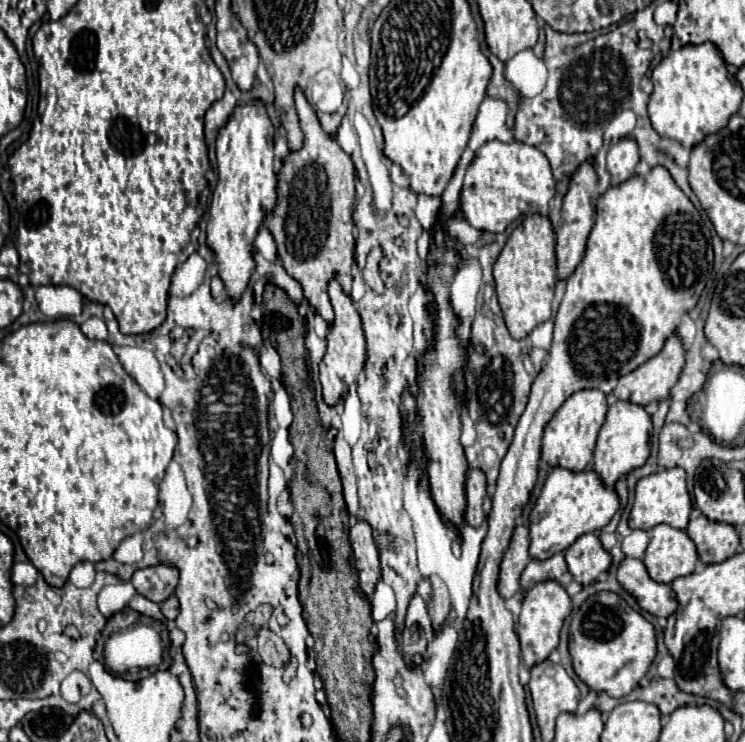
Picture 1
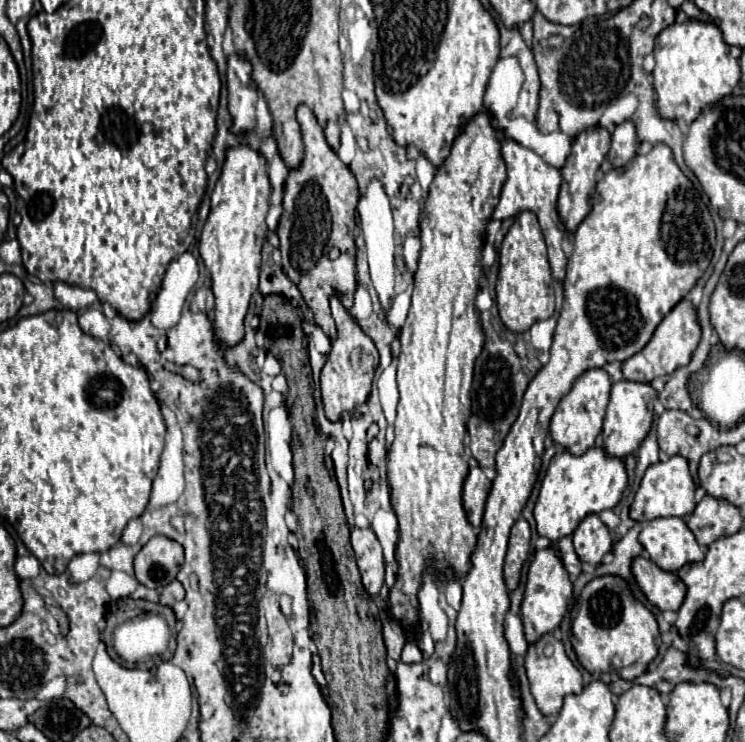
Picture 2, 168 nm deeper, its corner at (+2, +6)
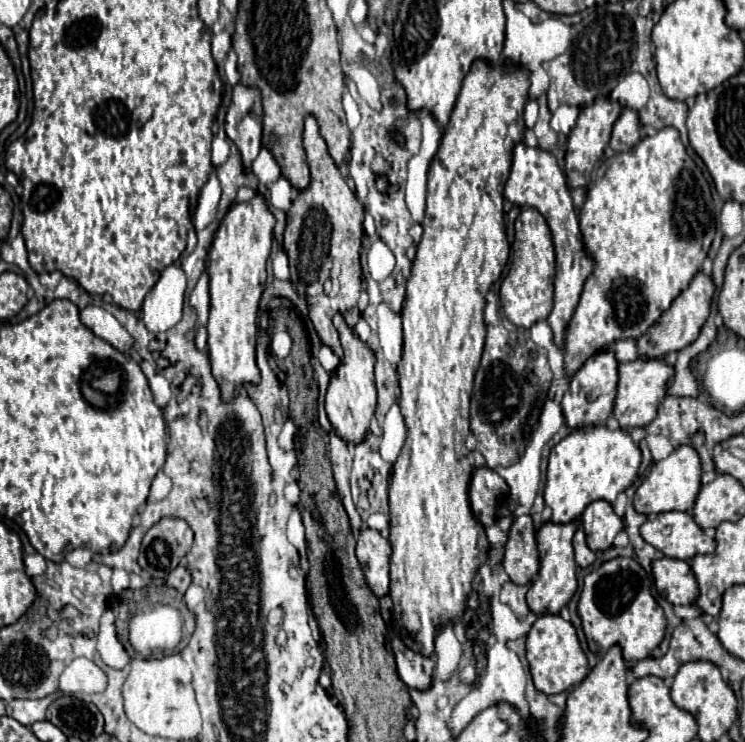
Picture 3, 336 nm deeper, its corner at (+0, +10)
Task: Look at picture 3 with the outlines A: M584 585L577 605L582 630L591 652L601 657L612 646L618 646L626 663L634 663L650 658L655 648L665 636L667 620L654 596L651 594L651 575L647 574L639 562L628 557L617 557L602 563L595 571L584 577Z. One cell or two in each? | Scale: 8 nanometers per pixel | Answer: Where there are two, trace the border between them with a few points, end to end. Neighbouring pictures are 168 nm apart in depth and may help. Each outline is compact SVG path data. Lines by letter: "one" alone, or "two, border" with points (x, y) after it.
A: one

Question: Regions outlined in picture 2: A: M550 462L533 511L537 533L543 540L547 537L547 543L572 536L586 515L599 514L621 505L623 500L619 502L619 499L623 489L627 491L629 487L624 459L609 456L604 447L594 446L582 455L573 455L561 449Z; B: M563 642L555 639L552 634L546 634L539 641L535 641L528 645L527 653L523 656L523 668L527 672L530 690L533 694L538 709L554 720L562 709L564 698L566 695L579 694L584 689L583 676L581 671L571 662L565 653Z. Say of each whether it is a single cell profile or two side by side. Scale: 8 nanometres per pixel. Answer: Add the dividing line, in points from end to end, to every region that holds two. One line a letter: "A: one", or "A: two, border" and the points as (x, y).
A: one
B: one

